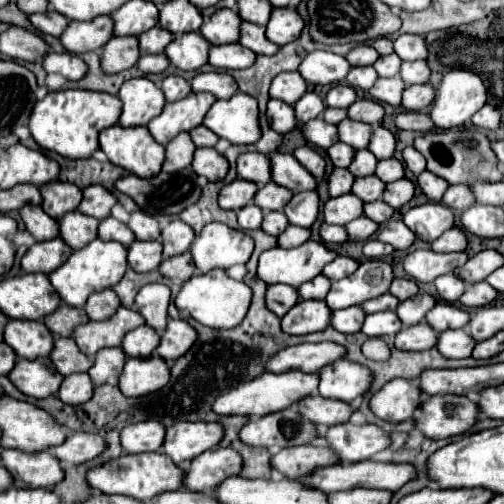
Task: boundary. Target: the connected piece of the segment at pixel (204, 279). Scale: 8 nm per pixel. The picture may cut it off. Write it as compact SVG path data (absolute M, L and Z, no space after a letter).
M212 270L208 274L192 276L176 296L176 308L188 310L194 320L210 328L234 328L238 326L252 302L252 288L244 282L232 280L224 270Z

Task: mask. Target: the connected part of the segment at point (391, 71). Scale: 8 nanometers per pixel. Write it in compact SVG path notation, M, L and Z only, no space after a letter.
M388 54L388 56L380 56L376 60L374 70L378 72L378 76L390 78L390 76L396 76L400 72L400 64L402 64L402 60L398 58L398 54Z

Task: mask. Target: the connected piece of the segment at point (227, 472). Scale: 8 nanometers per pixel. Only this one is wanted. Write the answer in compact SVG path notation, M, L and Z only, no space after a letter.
M214 448L198 456L186 466L184 486L192 492L210 492L226 478L238 476L242 470L242 456L232 448Z

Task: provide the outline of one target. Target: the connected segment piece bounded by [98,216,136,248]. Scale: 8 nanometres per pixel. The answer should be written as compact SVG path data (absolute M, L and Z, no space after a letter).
M112 216L100 222L98 238L102 238L102 240L116 240L116 242L120 242L120 244L126 246L126 248L136 240L134 232L132 232L126 224L118 222L118 220L112 218Z

